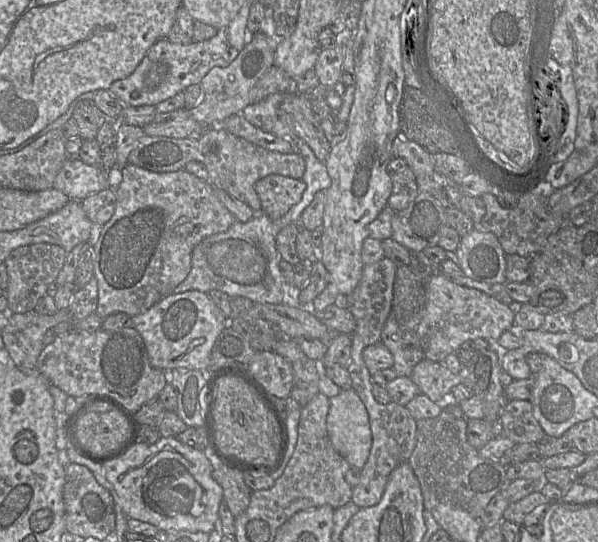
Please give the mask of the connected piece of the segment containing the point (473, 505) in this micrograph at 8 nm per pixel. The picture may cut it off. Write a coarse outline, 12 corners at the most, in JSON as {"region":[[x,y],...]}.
{"region":[[459,404],[417,421],[408,463],[426,511],[479,519],[507,465],[467,441]]}

